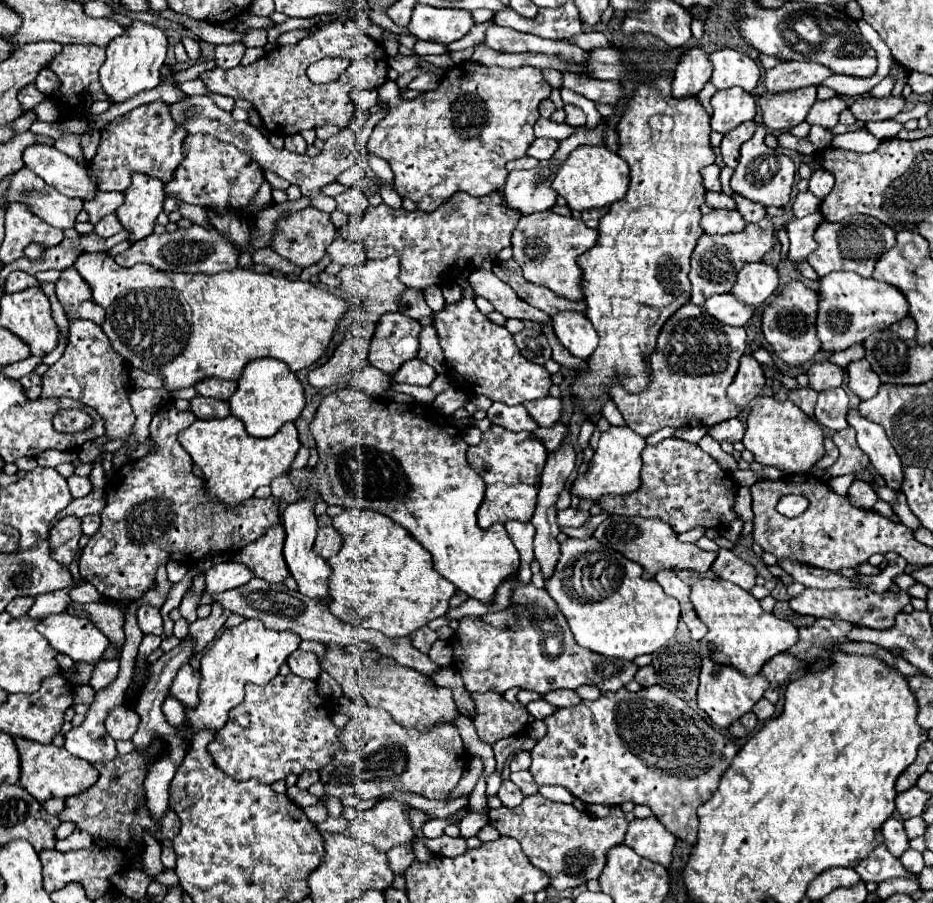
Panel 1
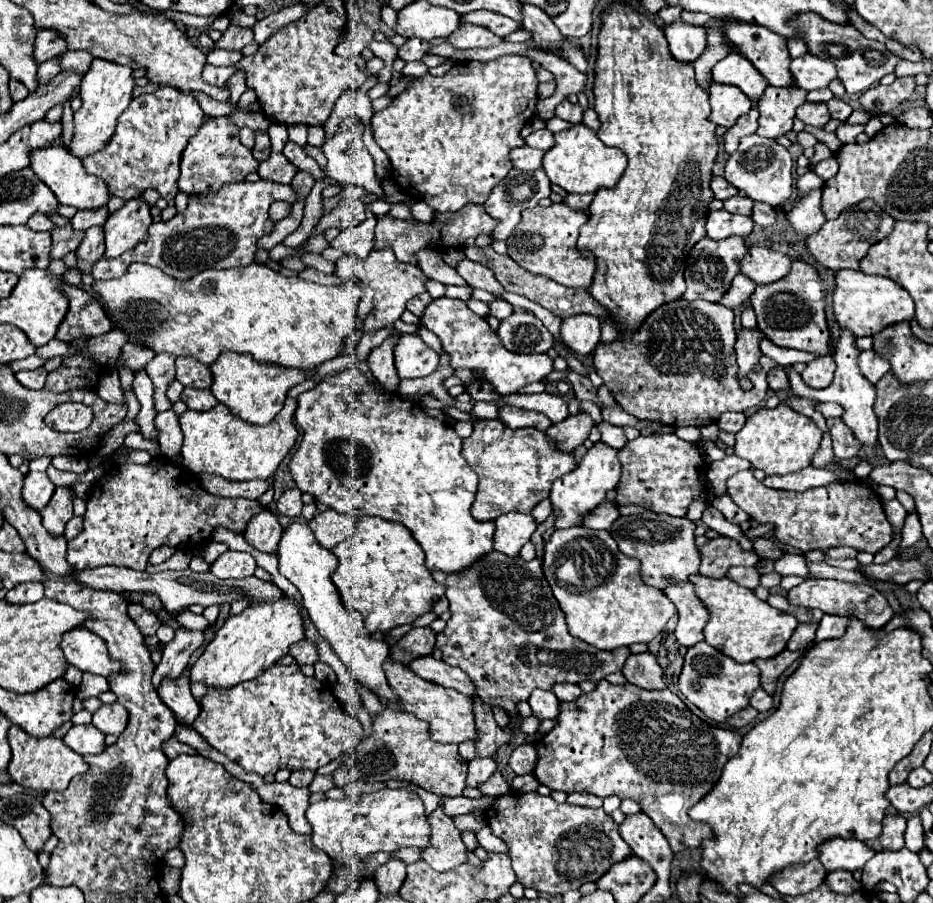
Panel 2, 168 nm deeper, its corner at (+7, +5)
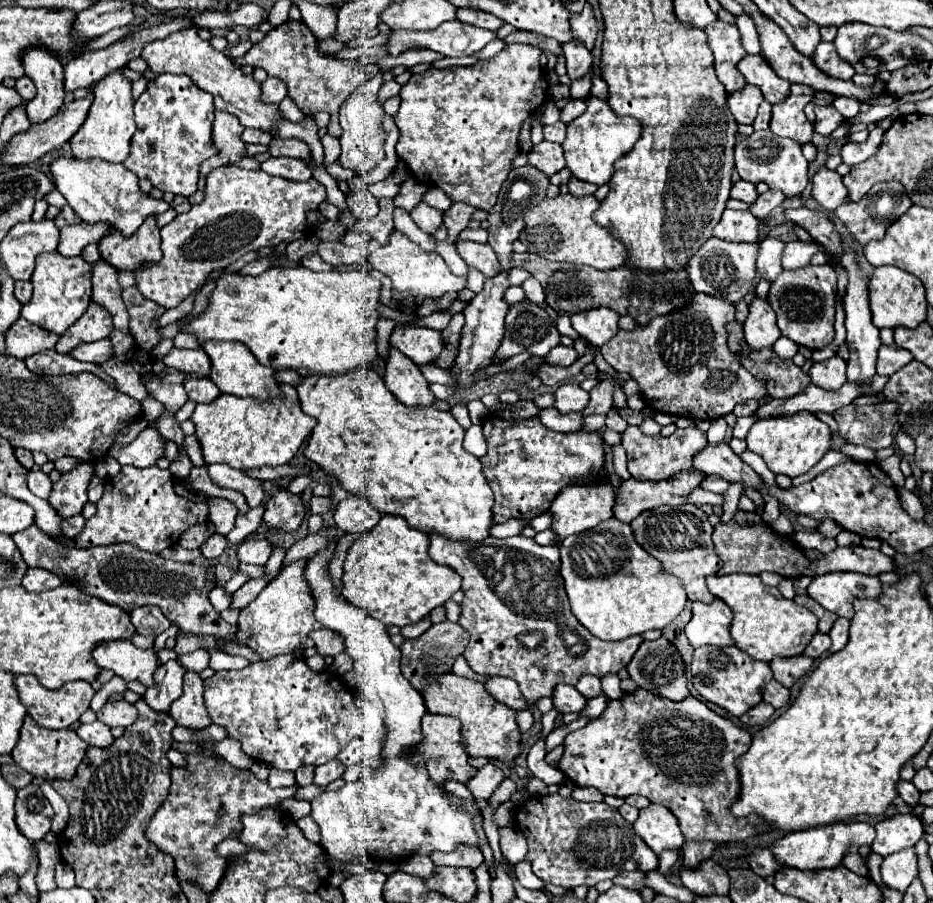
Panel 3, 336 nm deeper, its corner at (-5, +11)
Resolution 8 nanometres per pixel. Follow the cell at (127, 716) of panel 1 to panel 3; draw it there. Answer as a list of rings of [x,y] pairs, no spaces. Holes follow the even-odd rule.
[[[108,701],[98,713],[98,721],[106,723],[108,727],[128,727],[136,721],[138,711],[128,701]]]

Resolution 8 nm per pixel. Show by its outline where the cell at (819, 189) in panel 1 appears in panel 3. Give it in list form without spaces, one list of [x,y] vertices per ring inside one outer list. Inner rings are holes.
[[[874,127],[868,135],[868,139],[864,143],[846,143],[840,151],[840,157],[842,157],[842,163],[846,165],[856,165],[856,163],[862,163],[866,161],[868,157],[872,157],[876,153],[876,147],[880,145],[882,141],[882,135],[884,135],[884,129],[882,127]]]

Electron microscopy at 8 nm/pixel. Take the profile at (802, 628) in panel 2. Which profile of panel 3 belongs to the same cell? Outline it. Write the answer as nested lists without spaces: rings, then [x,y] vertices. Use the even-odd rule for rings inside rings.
[[[816,633],[814,637],[812,637],[812,641],[808,643],[808,647],[806,647],[806,655],[808,657],[812,657],[812,659],[818,659],[824,651],[828,651],[828,647],[830,647],[830,637],[826,635],[826,633]]]

